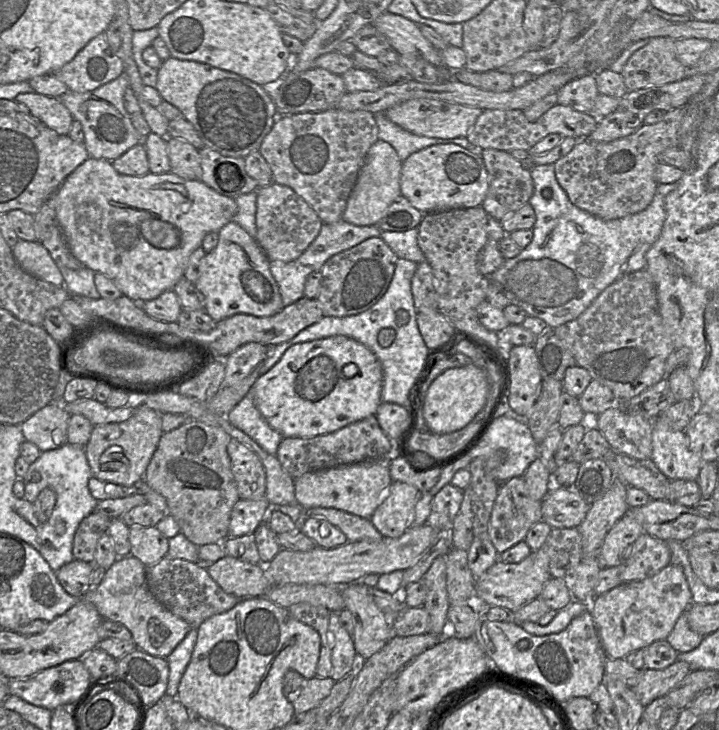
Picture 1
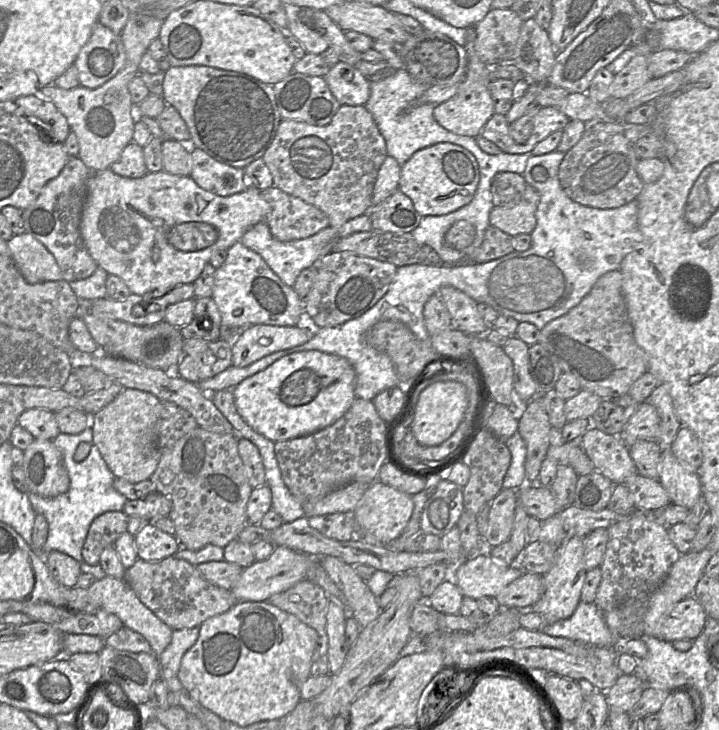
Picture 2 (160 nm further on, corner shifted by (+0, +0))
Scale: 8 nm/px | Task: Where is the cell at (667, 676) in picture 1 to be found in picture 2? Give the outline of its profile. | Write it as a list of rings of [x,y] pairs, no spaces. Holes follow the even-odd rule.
[[[621,674],[605,692],[610,710],[628,712],[639,701],[647,685],[634,674]]]

